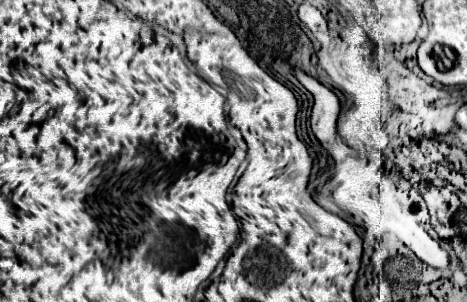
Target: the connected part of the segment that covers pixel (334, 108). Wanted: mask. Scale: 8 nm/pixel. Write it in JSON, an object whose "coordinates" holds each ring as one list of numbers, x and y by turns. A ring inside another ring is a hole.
{"coordinates":[[294,68,294,76,314,96,314,108,310,116,314,136,318,140,338,140,338,134,336,134,336,120,340,112,338,96,300,68]]}

